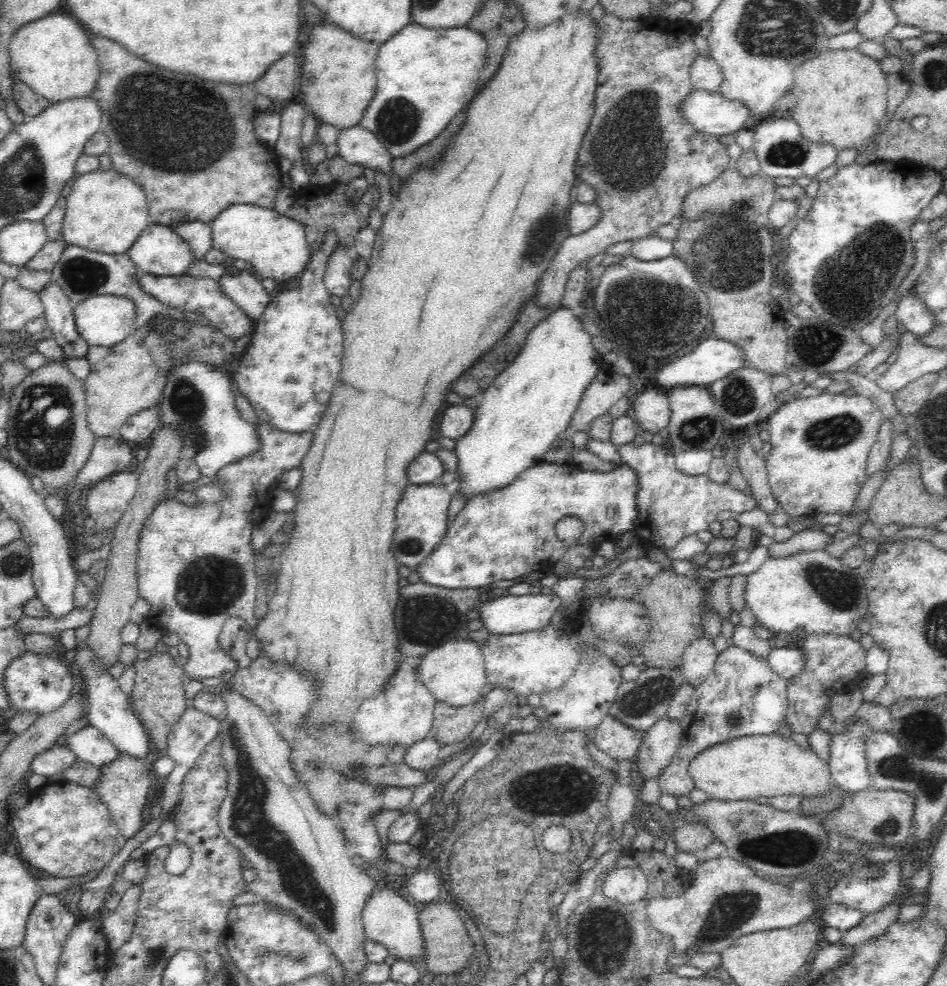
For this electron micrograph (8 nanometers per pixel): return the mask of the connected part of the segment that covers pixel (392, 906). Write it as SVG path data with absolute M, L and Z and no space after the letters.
M379 885L370 892L370 898L366 900L362 908L362 925L364 934L368 939L372 939L388 949L388 954L392 954L396 959L404 961L420 962L422 954L422 933L418 925L418 909L416 904L408 903L396 894L389 885Z

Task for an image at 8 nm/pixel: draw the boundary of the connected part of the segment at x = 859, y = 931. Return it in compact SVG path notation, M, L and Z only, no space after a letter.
M892 902L882 907L879 911L864 916L862 922L854 926L854 928L841 931L841 938L838 943L855 947L880 936L891 924L895 923L899 910L900 906Z

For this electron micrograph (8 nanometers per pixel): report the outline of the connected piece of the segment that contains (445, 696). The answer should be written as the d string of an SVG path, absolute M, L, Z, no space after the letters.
M473 637L468 640L452 640L437 646L421 658L418 679L432 692L434 699L456 708L468 706L481 698L482 689L487 684L484 659L479 642Z

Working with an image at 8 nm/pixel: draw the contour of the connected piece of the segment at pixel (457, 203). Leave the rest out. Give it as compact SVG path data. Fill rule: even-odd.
M574 10L564 15L560 20L550 23L548 26L539 29L524 27L517 35L512 37L506 56L502 60L502 66L498 68L498 74L490 84L482 89L472 102L468 114L466 114L466 124L450 140L444 160L436 163L434 168L422 165L402 186L400 194L393 199L392 209L386 216L383 216L384 223L382 230L376 233L374 251L368 261L368 272L362 278L361 296L358 302L352 305L352 309L346 313L343 323L343 346L344 354L341 360L341 371L334 387L328 408L324 412L322 420L313 430L314 436L310 445L310 452L306 453L304 459L299 464L302 467L302 482L298 486L299 495L294 507L293 520L294 530L288 536L282 554L279 556L277 564L277 585L268 600L268 613L265 618L258 621L255 637L261 646L264 646L264 655L277 662L291 662L293 666L304 668L307 672L316 672L320 678L320 696L312 704L308 718L304 724L286 727L279 718L271 718L274 729L282 735L285 742L290 746L291 754L289 760L294 772L300 776L302 782L306 782L310 796L318 808L338 824L338 809L336 804L344 800L359 802L367 810L375 814L382 811L382 790L380 785L356 782L356 779L348 780L338 772L334 772L334 766L344 768L354 764L354 766L380 767L387 765L386 757L393 748L388 744L378 744L378 746L366 746L360 740L350 740L348 734L334 736L328 734L328 726L334 724L348 724L352 720L354 704L362 702L368 696L374 696L374 692L380 693L386 686L386 680L394 674L394 668L398 666L398 660L402 659L396 648L396 631L394 631L394 608L398 602L398 564L394 555L390 555L390 544L392 544L392 534L394 534L395 518L394 512L396 504L402 498L402 492L408 486L406 477L406 466L410 460L414 460L418 454L423 453L427 442L432 440L432 422L436 420L438 412L442 410L444 404L444 392L454 382L470 364L477 361L482 354L491 350L498 343L508 330L518 320L518 312L535 294L535 286L541 280L544 272L550 267L552 258L562 247L563 241L569 238L569 225L567 224L567 213L570 211L570 190L576 184L576 152L580 148L582 136L586 134L586 128L590 124L590 116L594 112L594 92L596 90L596 68L598 61L594 57L596 48L596 32L598 25L592 22L589 14L579 14L579 10ZM320 762L326 764L326 768L314 768L314 764Z

